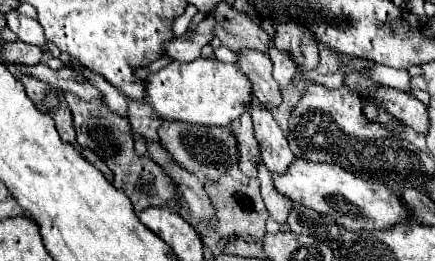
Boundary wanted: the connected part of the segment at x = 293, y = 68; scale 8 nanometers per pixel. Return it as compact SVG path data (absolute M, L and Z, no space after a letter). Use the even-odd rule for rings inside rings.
M271 46L269 56L273 60L273 78L277 80L277 84L283 88L287 84L291 84L291 80L297 76L297 62L291 58L291 54L277 50L275 46Z

